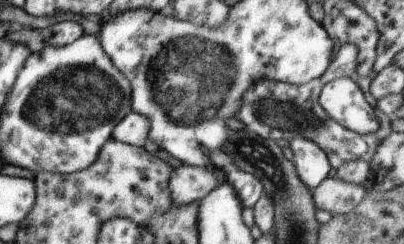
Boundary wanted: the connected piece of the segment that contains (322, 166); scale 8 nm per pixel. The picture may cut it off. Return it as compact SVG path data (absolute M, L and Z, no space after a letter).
M298 135L288 141L296 172L301 181L312 190L328 176L331 169L329 158L312 139Z

